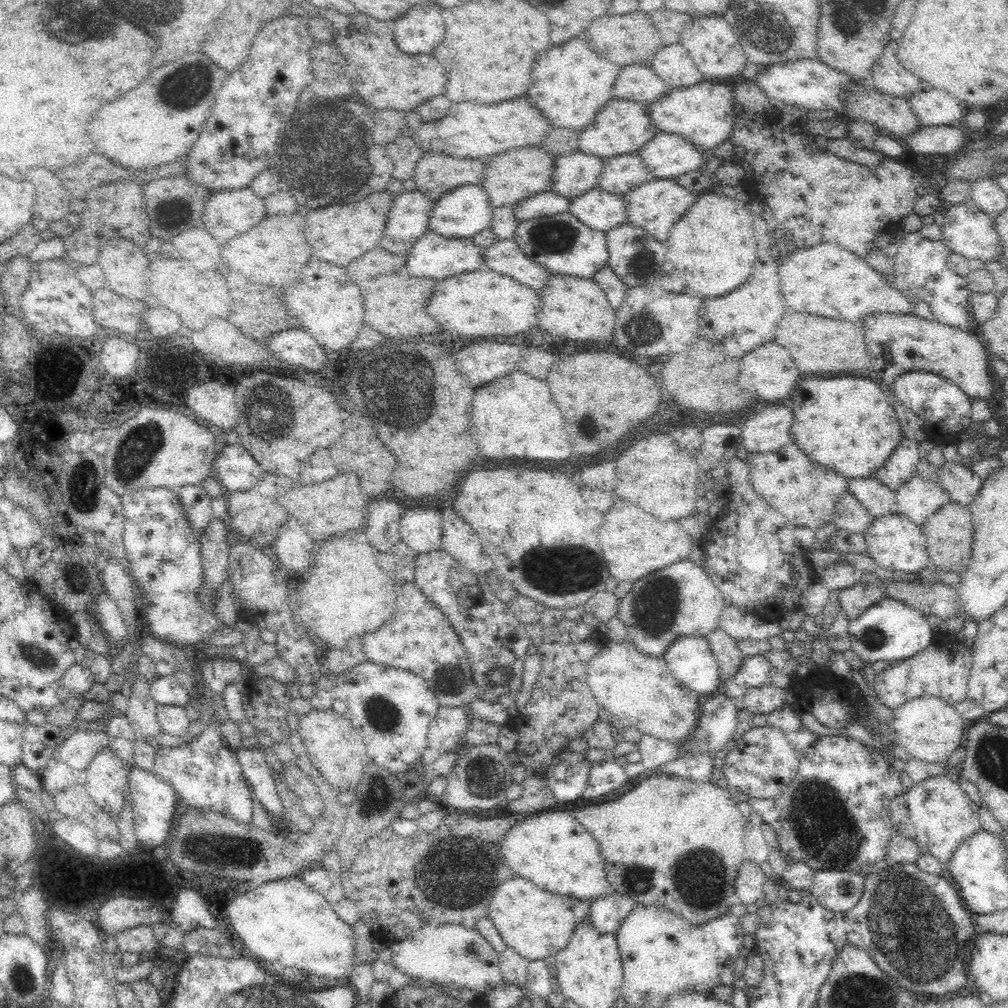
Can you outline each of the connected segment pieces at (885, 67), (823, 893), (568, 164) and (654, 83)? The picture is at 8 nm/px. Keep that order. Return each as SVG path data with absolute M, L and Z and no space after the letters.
M891 41L879 54L880 58L871 70L870 82L884 94L895 97L910 96L922 89L930 89L932 85L912 74L897 61L894 51L898 50L898 41Z
M815 871L811 891L824 908L832 912L848 912L862 897L865 877L856 871Z
M574 152L557 155L551 176L551 191L564 198L576 198L596 188L606 158Z
M628 66L622 68L620 76L616 78L612 94L613 98L650 104L671 90L672 88L667 88L664 80L660 80L650 68L640 66L640 72L634 72Z

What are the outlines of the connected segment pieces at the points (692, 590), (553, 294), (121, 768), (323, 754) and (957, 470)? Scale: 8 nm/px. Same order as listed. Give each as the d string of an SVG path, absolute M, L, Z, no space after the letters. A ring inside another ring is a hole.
M682 560L640 578L632 586L632 592L619 600L616 616L627 627L627 640L634 642L646 655L662 657L669 644L678 637L705 638L715 631L726 606L722 591L702 566L690 560Z
M550 275L546 284L538 290L538 298L542 300L538 326L554 336L562 336L566 340L604 340L612 338L614 310L606 298L606 293L592 279L576 278L575 276Z
M108 746L98 751L86 770L86 788L96 804L118 816L129 794L129 770L124 761Z
M313 709L305 714L302 720L299 720L298 728L302 734L305 748L308 748L307 752L310 752L310 757L312 756L311 761L318 768L319 774L322 774L322 778L330 784L331 793L340 792L342 794L357 788L364 776L369 758L366 756L366 748L360 735L354 736L354 727L350 726L350 721L340 718L340 716L334 716L334 718L336 718L336 722L332 726L328 712L318 712ZM314 732L324 732L324 734L314 734Z
M948 462L939 469L942 487L952 502L969 507L982 488L983 479L962 464Z

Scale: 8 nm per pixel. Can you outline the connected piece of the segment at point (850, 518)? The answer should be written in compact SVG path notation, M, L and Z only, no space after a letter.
M846 492L840 502L836 502L834 516L832 517L834 525L838 530L846 530L854 534L863 535L866 528L874 522L873 516L864 508L858 500L852 495L852 492Z

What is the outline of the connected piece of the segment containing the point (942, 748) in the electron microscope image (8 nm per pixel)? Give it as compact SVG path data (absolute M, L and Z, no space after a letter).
M937 696L909 700L894 710L891 721L895 742L906 751L908 758L932 764L947 762L948 757L962 746L962 734L967 725L954 705Z

